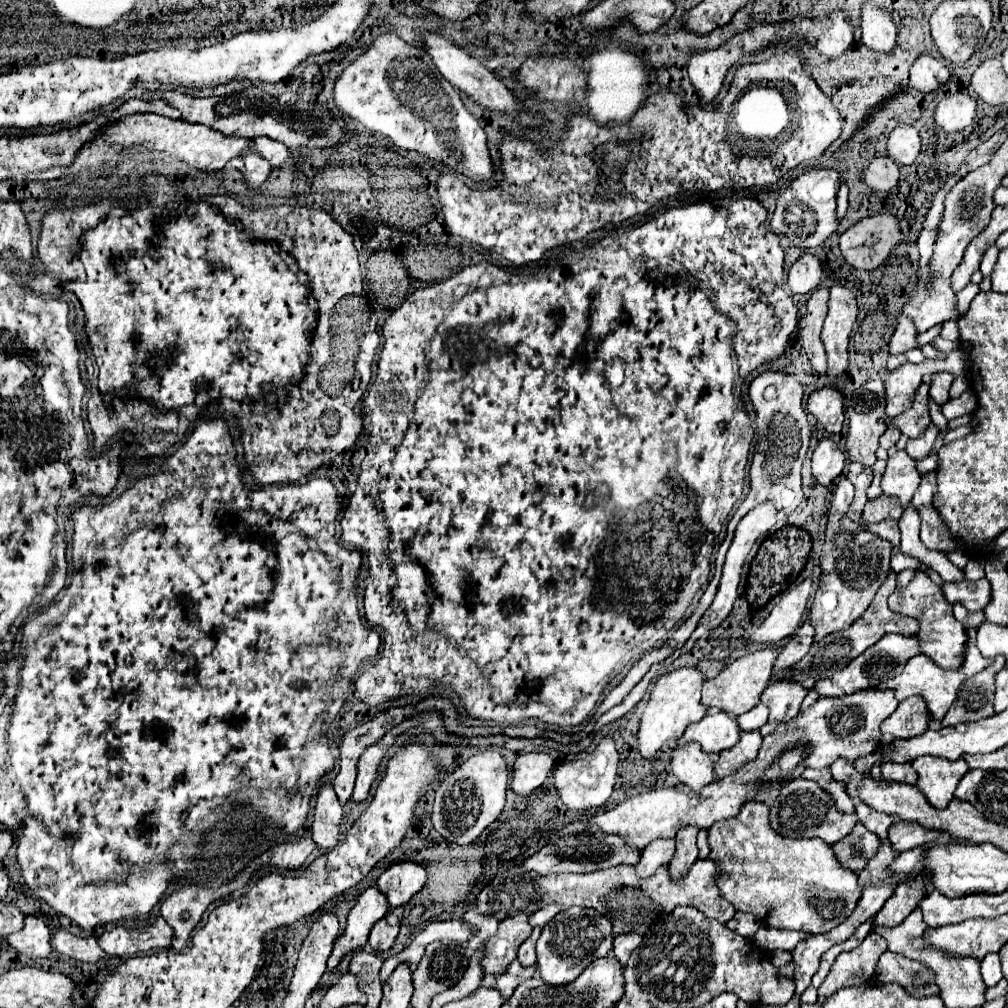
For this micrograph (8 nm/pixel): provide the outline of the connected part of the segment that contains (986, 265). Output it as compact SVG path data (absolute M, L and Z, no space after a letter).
M990 246L988 250L986 250L986 254L984 254L984 260L982 260L982 266L980 266L980 270L982 270L982 274L984 276L990 276L992 274L992 268L994 268L994 264L996 264L996 258L998 258L998 246Z

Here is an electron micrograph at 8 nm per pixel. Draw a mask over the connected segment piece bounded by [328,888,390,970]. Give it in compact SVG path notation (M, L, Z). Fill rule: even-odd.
M368 888L366 892L362 892L356 906L348 914L346 930L338 936L338 940L334 944L332 956L328 958L328 970L334 970L346 954L364 948L368 944L370 928L380 918L384 918L384 914L388 910L390 910L390 906L386 902L386 898L376 888Z

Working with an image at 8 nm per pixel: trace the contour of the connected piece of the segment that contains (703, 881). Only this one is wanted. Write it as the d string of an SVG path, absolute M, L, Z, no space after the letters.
M696 860L690 868L688 876L674 882L668 874L668 868L660 868L652 878L640 878L634 872L634 866L616 866L590 874L548 874L536 876L534 872L524 872L520 866L512 870L504 870L498 874L490 886L486 886L478 894L476 908L482 914L496 914L498 920L504 920L514 914L534 914L546 904L560 904L562 908L584 906L592 908L600 916L608 916L612 920L612 934L644 934L660 916L666 916L676 906L694 906L704 916L726 924L734 916L734 908L726 904L720 896L720 890L714 880L716 864L712 860Z

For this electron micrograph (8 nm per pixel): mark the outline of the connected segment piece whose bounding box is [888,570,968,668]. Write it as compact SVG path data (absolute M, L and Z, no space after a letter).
M916 570L916 576L908 586L894 590L894 594L888 598L888 606L892 612L912 616L920 622L920 632L916 632L916 638L920 640L920 654L932 658L940 668L960 668L968 642L966 628L954 618L952 604L944 600L944 592L940 592L940 586L934 584L928 574Z

